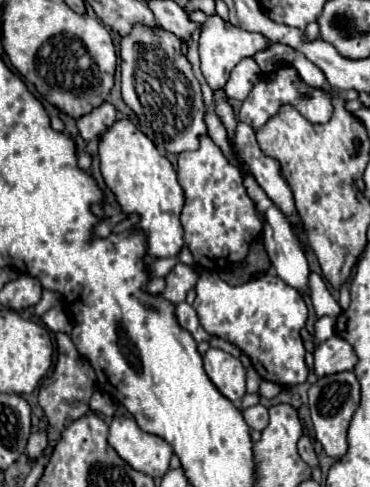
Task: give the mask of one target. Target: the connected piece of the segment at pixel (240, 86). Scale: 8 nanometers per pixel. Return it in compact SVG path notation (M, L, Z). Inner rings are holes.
M247 57L247 59L241 59L229 73L229 79L227 79L227 85L225 85L225 91L231 99L239 99L243 101L247 97L247 93L253 89L255 83L259 83L263 77L259 65Z

